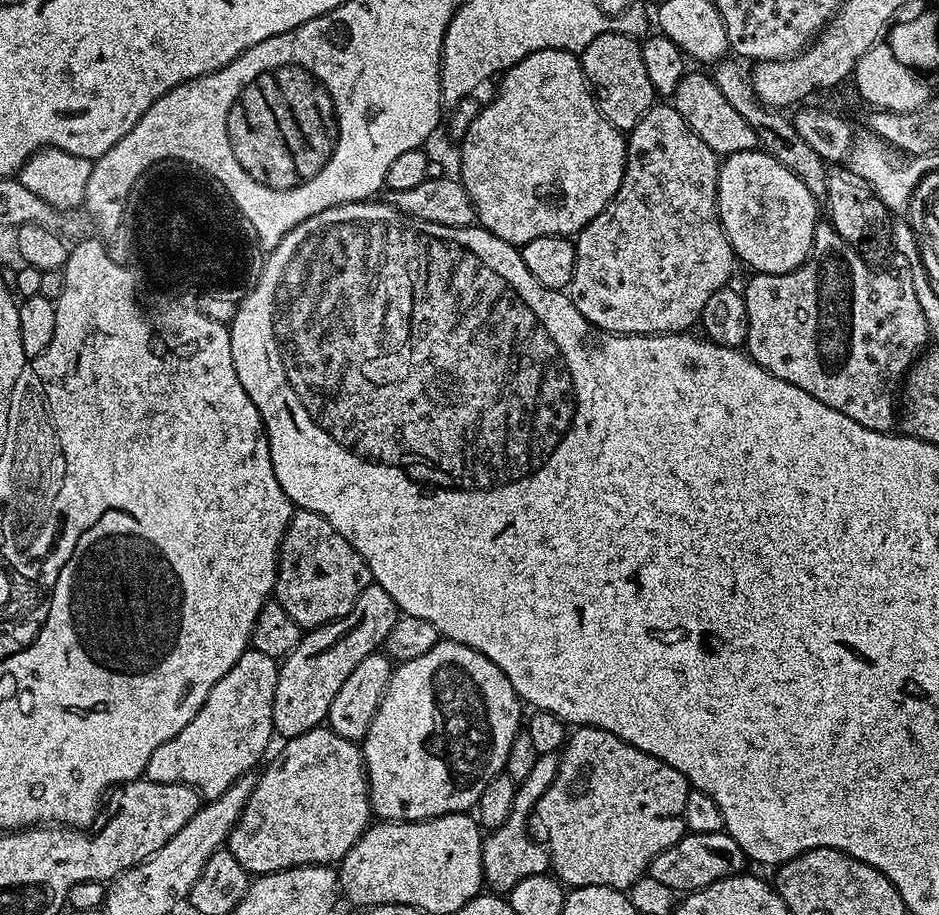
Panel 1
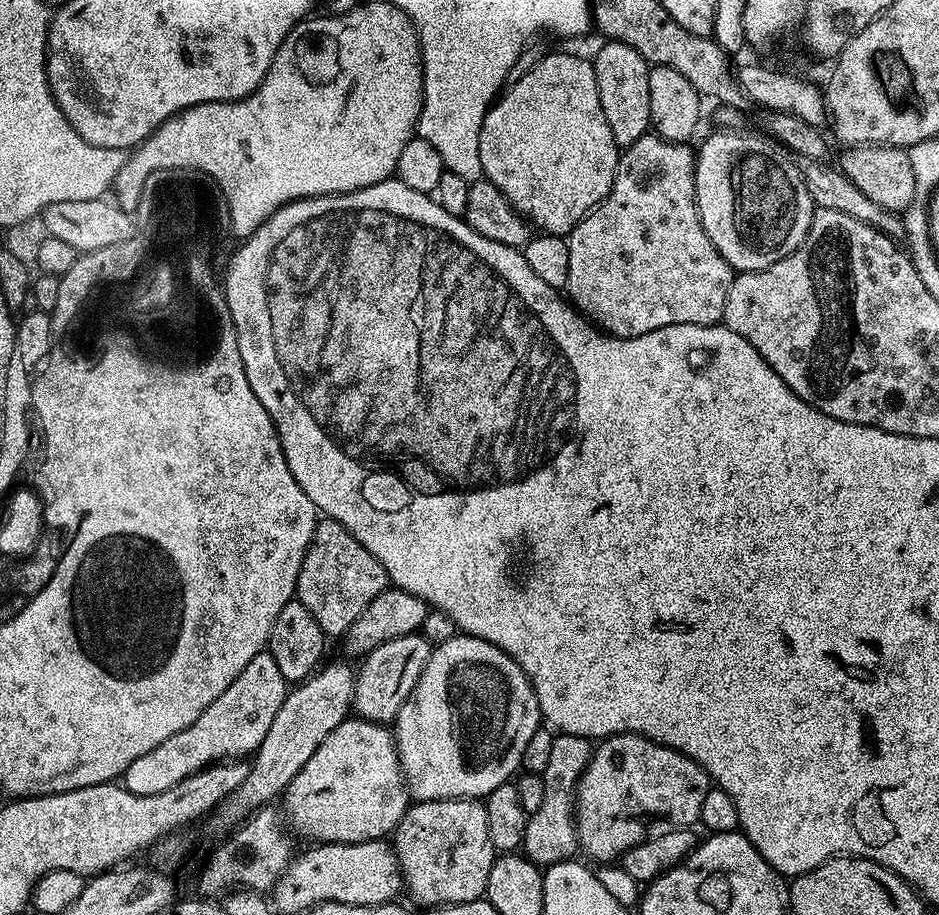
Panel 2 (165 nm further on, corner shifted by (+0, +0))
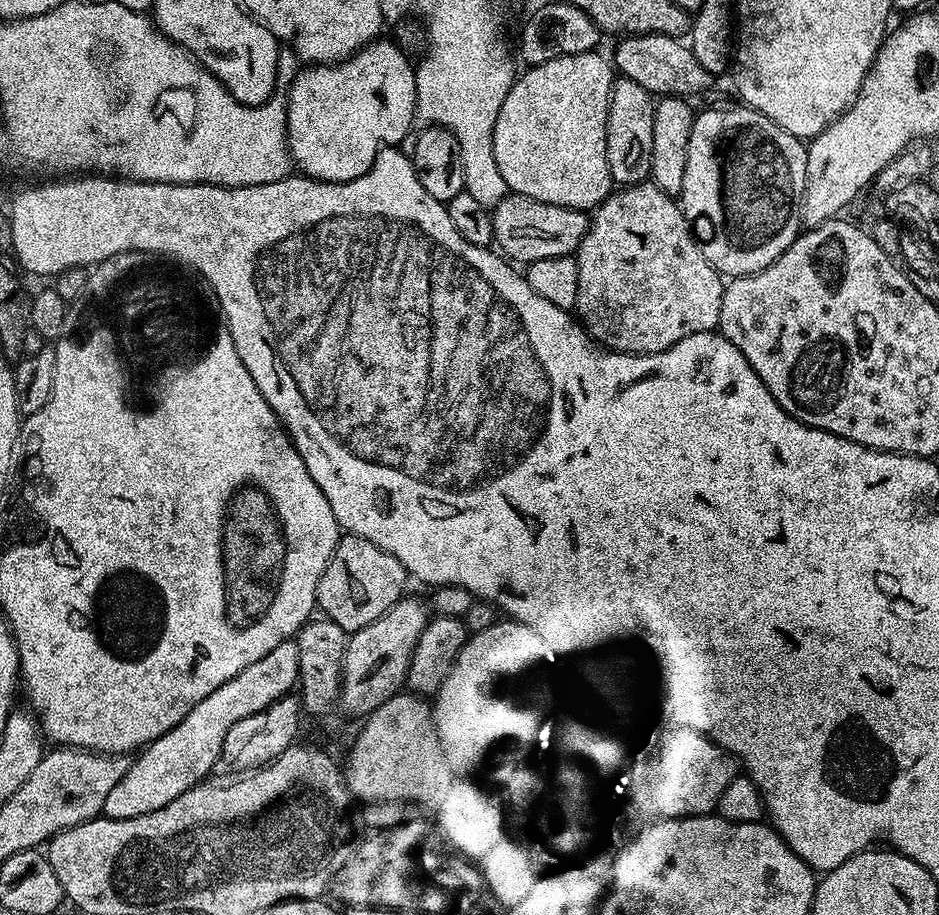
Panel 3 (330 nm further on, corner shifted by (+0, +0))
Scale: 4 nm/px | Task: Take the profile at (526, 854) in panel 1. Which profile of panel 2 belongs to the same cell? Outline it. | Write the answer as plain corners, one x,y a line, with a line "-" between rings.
574,734
553,735
550,746
550,762
542,773
546,782
546,799
537,812
528,817
526,834
522,845
523,855
537,866
557,864
573,859
580,848
580,836
576,833
576,785
586,770
594,751
589,737

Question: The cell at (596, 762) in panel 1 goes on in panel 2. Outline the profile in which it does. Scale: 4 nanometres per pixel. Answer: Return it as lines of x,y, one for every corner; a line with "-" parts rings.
619,732
617,736
601,739
576,785
576,833
580,836
580,848
597,862
616,862
626,850
642,843
646,833
657,826
692,828
699,825
702,802
712,787
712,779
702,766
698,766
698,762
665,744
633,732

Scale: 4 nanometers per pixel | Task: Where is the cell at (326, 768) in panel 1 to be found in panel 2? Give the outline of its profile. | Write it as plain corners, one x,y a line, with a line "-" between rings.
349,718
330,730
326,742
314,750
310,762
294,774
294,782
290,782
282,797
282,812
289,829
297,837
312,840
308,842
361,844
391,837
398,822
402,822
409,803
408,785
404,782
404,771
400,769
395,735
385,725
375,724
372,720

